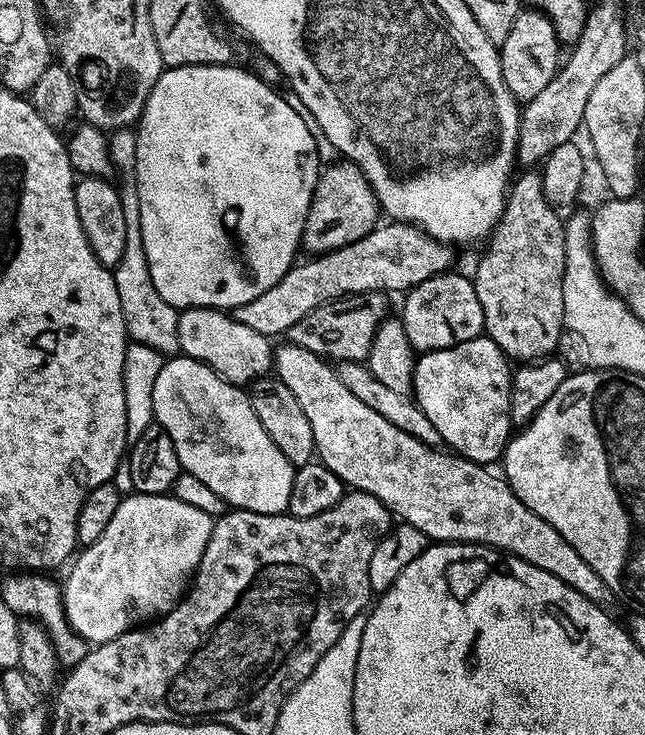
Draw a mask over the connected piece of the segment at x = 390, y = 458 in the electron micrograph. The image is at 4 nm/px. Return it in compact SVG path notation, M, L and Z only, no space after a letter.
M287 342L281 344L281 348L279 345L274 352L275 379L282 381L286 386L290 386L290 391L293 392L294 398L298 398L298 403L302 406L303 412L306 413L306 419L310 421L310 430L314 430L316 456L319 463L326 465L330 470L334 470L334 474L338 474L338 478L345 486L358 492L374 494L374 498L378 498L392 511L393 517L399 518L403 523L414 526L418 530L422 530L422 534L428 537L429 541L451 542L454 544L484 544L487 548L495 548L497 552L506 552L509 556L522 558L526 562L530 562L530 566L538 566L538 570L546 570L546 574L554 574L554 578L558 578L566 586L578 590L578 594L582 594L590 602L608 606L612 596L614 596L613 589L608 588L606 582L602 582L602 578L598 578L598 574L594 574L594 570L586 562L586 558L582 558L582 554L578 554L578 550L574 550L574 546L570 546L570 542L566 542L566 538L562 538L562 534L558 534L558 530L554 530L554 526L550 526L550 522L538 518L538 514L534 514L534 510L527 508L516 497L507 480L501 478L497 473L496 477L492 470L489 470L483 464L475 464L472 460L466 460L463 456L453 454L448 450L439 452L441 450L439 447L422 443L418 438L406 434L406 430L398 430L398 426L394 426L394 422L386 422L386 418L382 418L382 414L377 414L375 410L370 410L370 406L366 406L366 402L361 402L354 394L350 394L350 390L346 390L346 382L342 382L339 371L325 357L314 354L297 344Z

